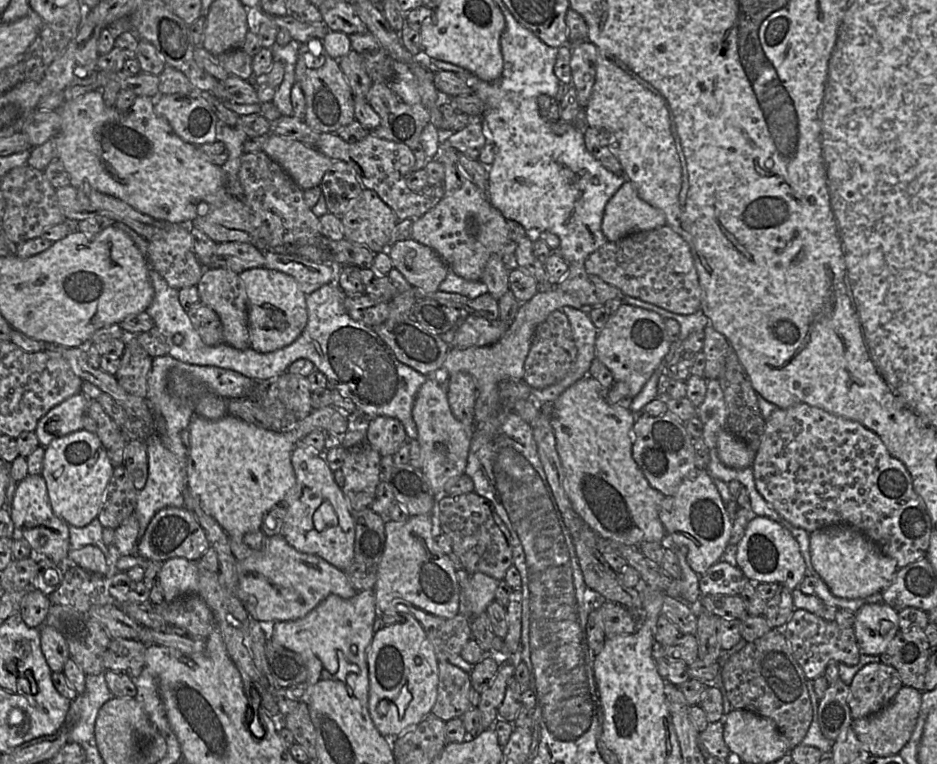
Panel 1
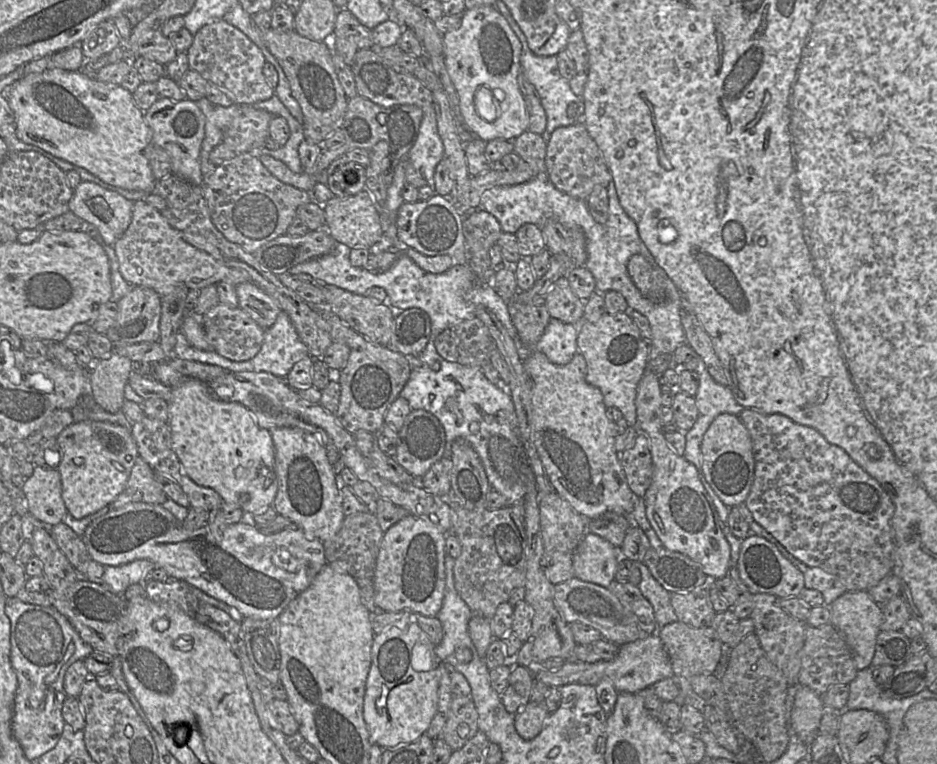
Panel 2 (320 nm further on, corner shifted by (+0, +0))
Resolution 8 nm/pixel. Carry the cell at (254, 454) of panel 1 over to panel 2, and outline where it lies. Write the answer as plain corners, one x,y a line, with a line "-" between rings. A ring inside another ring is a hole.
192,377
173,387
172,398
166,402
172,448
196,484
214,489
224,502
238,505
246,516
273,505
278,478
271,431
259,426
244,405
218,399
205,382

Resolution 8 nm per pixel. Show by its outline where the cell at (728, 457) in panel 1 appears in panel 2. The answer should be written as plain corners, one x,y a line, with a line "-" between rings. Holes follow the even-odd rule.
718,415
705,432
701,444
703,476
720,500
728,507
746,501
754,480
755,459
750,433
738,415

